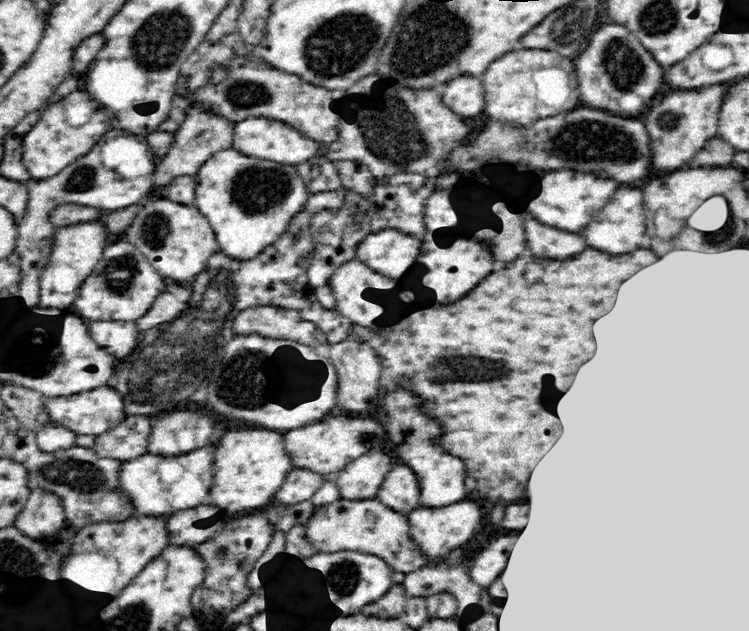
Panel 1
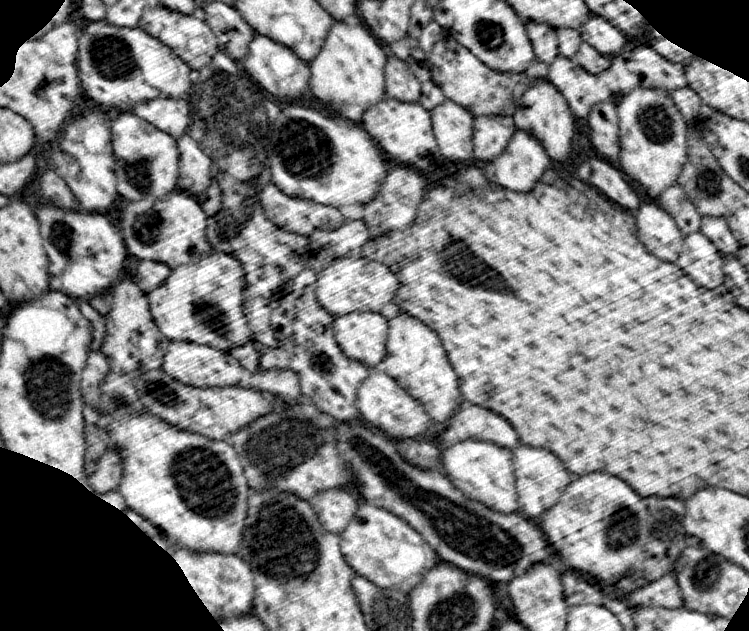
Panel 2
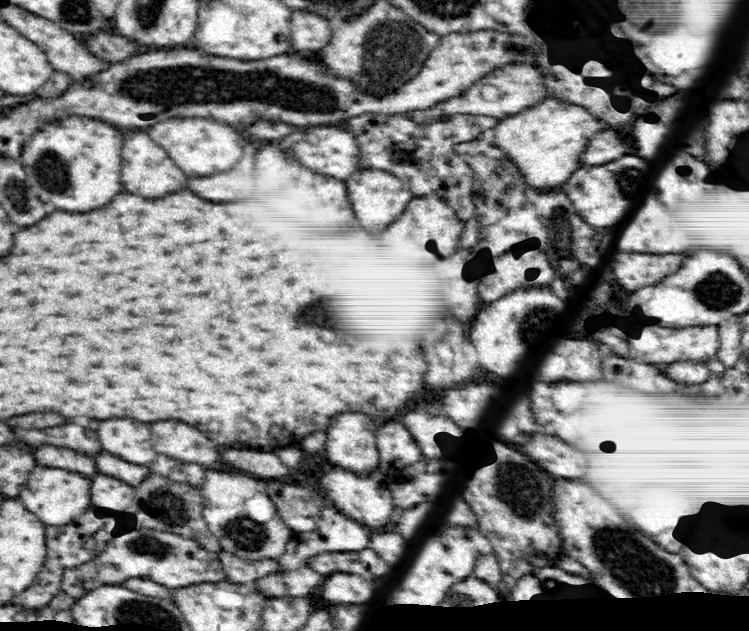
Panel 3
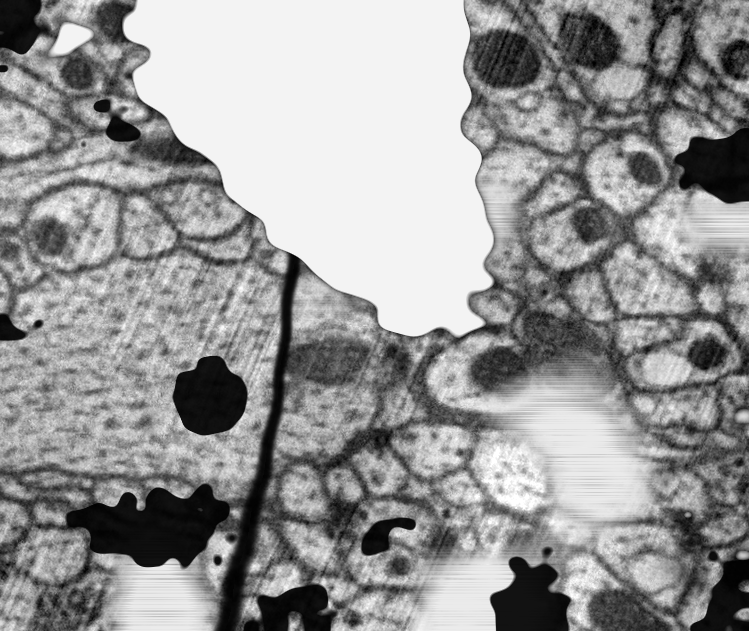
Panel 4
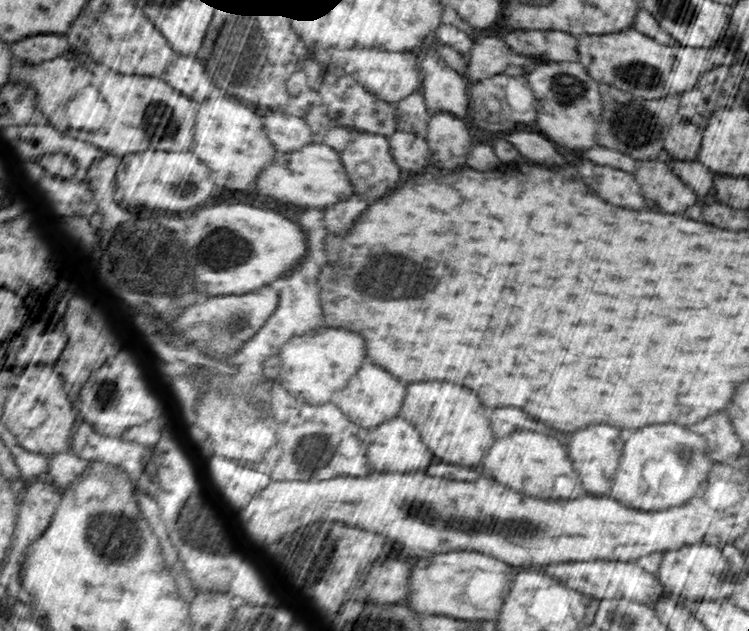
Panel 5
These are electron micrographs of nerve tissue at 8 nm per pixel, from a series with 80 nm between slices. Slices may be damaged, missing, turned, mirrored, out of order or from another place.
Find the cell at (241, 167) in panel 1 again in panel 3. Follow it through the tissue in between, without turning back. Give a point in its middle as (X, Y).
(544, 140)

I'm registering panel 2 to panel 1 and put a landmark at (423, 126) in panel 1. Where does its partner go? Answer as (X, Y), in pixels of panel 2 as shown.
(320, 458)

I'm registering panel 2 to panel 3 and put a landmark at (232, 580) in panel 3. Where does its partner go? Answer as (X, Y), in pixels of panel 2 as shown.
(690, 95)

